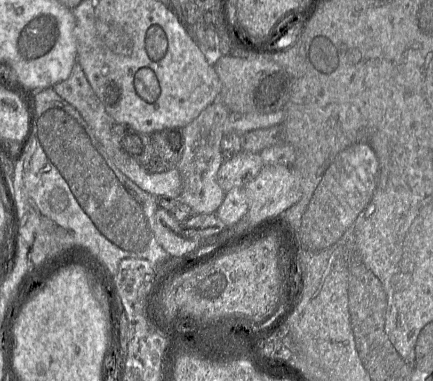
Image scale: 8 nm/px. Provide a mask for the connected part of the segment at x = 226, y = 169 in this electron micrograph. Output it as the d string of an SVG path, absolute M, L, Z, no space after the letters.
M241 150L231 159L224 160L216 174L217 183L228 192L234 187L244 187L263 167L259 153Z

